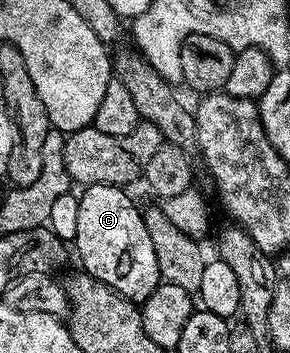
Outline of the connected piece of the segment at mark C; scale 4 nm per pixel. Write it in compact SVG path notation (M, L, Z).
M116 184L88 185L79 196L78 222L72 243L77 246L75 256L81 259L80 267L90 276L128 300L143 302L162 283L161 271L142 209L137 209L136 202L125 192L128 191Z

